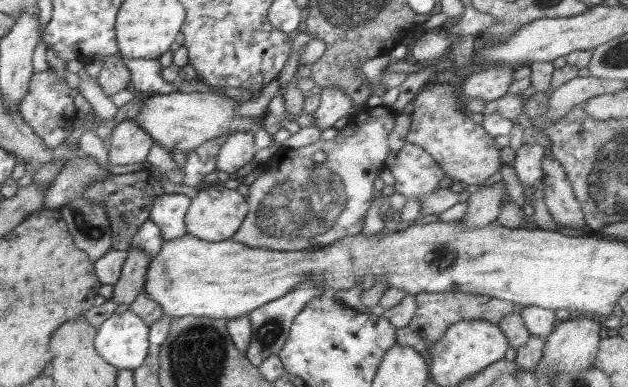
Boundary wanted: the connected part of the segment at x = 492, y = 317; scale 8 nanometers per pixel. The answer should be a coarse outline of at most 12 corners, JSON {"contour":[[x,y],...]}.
{"contour":[[460,290],[416,294],[408,326],[428,343],[453,323],[498,325],[521,304]]}

